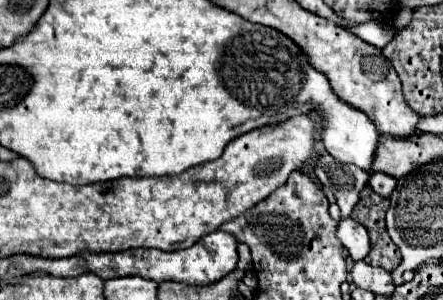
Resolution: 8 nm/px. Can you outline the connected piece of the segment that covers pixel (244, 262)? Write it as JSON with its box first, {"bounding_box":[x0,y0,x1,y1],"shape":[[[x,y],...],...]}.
{"bounding_box":[237,241,251,269],"shape":[[[239,241],[237,243],[237,251],[239,251],[239,263],[237,263],[237,269],[249,269],[251,267],[251,253],[249,253],[249,247]]]}

